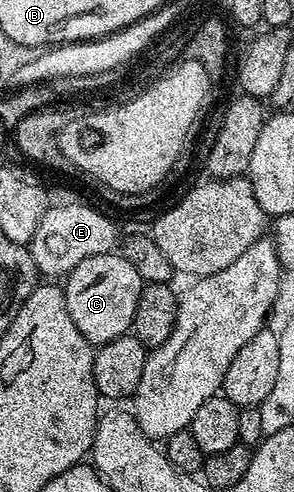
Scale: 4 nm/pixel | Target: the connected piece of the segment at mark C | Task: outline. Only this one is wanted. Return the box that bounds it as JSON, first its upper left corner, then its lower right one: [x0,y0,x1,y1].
[65,253,143,345]

